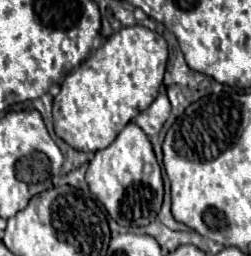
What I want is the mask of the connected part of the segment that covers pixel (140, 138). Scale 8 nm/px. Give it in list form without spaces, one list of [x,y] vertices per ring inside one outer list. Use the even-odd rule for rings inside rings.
[[[130,122],[108,148],[98,150],[86,170],[86,184],[120,226],[146,226],[154,222],[162,206],[164,188],[160,166],[144,130]]]

